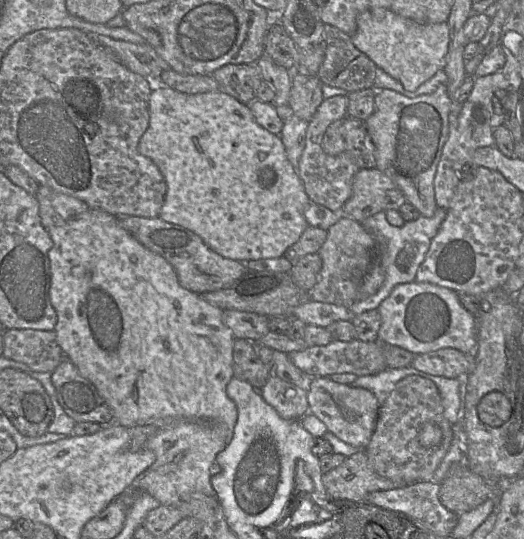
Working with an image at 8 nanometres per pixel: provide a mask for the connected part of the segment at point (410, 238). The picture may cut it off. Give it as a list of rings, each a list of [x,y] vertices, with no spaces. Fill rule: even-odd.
[[[438,207],[432,217],[420,216],[417,220],[405,222],[403,226],[396,227],[388,223],[385,211],[380,211],[362,222],[362,226],[374,237],[382,236],[386,240],[385,250],[382,255],[382,265],[386,278],[379,290],[372,296],[357,300],[350,306],[351,311],[357,316],[366,311],[377,309],[389,296],[397,285],[415,281],[419,266],[425,259],[432,239],[438,233],[446,217],[446,209]]]

